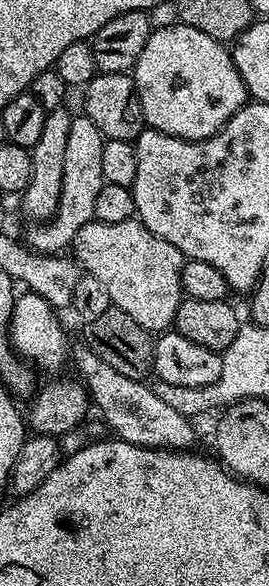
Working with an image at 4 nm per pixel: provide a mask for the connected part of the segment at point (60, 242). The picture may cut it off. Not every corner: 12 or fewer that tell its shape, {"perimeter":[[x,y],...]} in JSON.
{"perimeter":[[71,117],[58,210],[33,247],[62,252],[95,221],[104,139]]}

